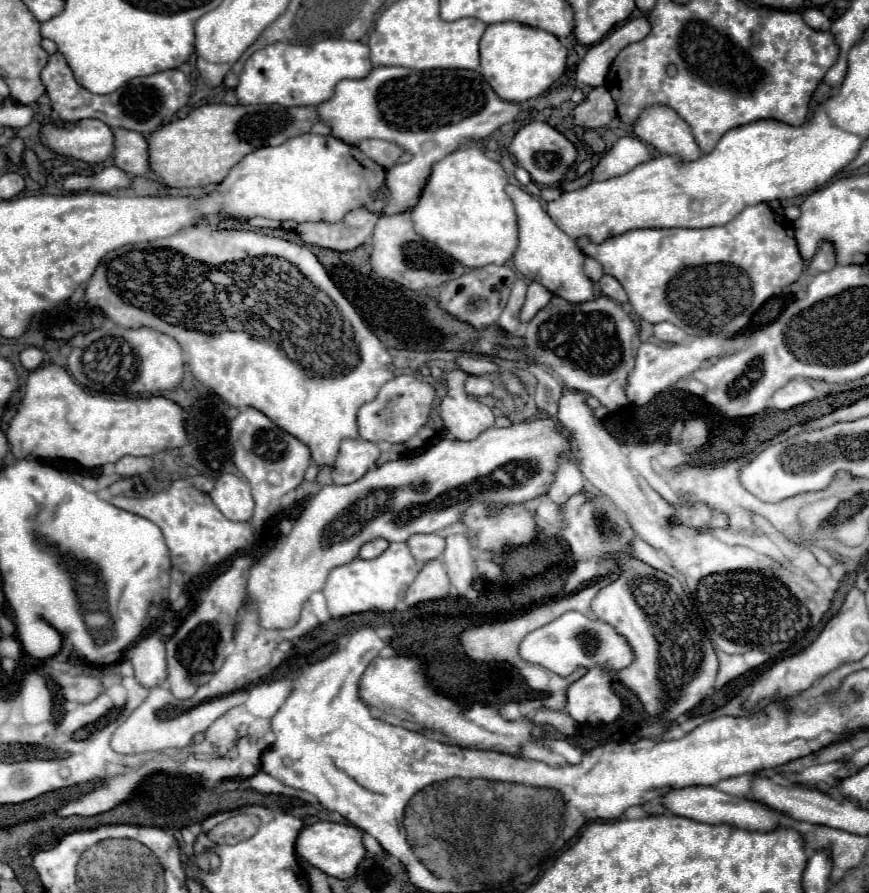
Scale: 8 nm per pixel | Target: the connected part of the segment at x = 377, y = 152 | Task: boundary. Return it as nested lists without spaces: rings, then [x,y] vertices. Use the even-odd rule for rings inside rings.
[[[362,140],[358,144],[358,148],[368,158],[382,164],[384,168],[392,168],[394,164],[398,164],[400,156],[404,154],[404,150],[398,144],[392,144],[392,142],[386,142],[386,140]]]

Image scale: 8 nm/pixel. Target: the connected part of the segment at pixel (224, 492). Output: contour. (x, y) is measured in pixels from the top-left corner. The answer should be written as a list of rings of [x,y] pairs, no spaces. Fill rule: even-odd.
[[[224,474],[216,480],[212,492],[212,502],[218,510],[234,522],[246,522],[252,518],[254,500],[252,490],[248,488],[248,480],[236,474]]]

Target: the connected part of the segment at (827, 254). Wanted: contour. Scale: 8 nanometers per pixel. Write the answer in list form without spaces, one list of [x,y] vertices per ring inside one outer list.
[[[822,242],[822,246],[818,248],[816,256],[812,258],[812,262],[808,266],[808,272],[810,274],[818,274],[818,272],[832,270],[834,266],[836,266],[836,260],[834,260],[834,248],[832,248],[832,244]]]

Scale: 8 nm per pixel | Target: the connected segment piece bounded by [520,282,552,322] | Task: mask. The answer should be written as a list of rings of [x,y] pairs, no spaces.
[[[530,282],[526,300],[524,300],[524,308],[520,308],[520,322],[530,322],[536,316],[536,312],[550,302],[550,298],[552,294],[542,284]]]

